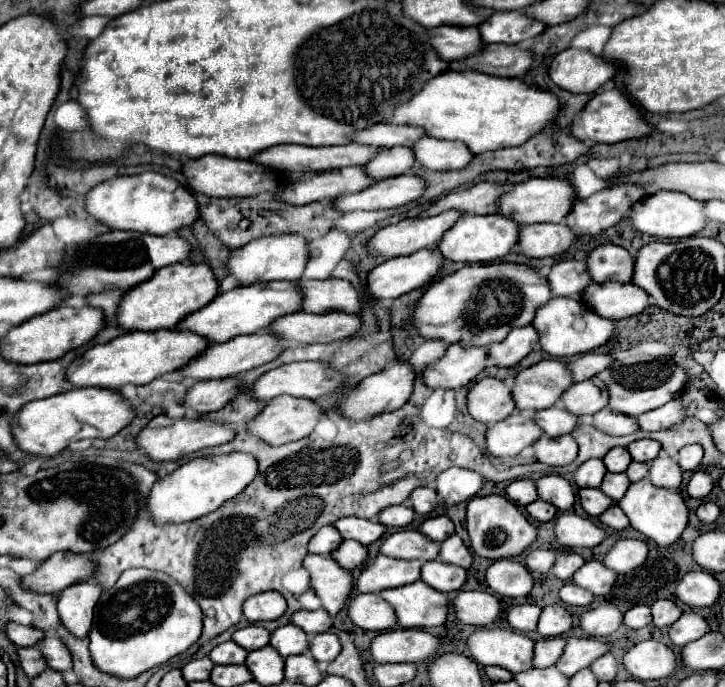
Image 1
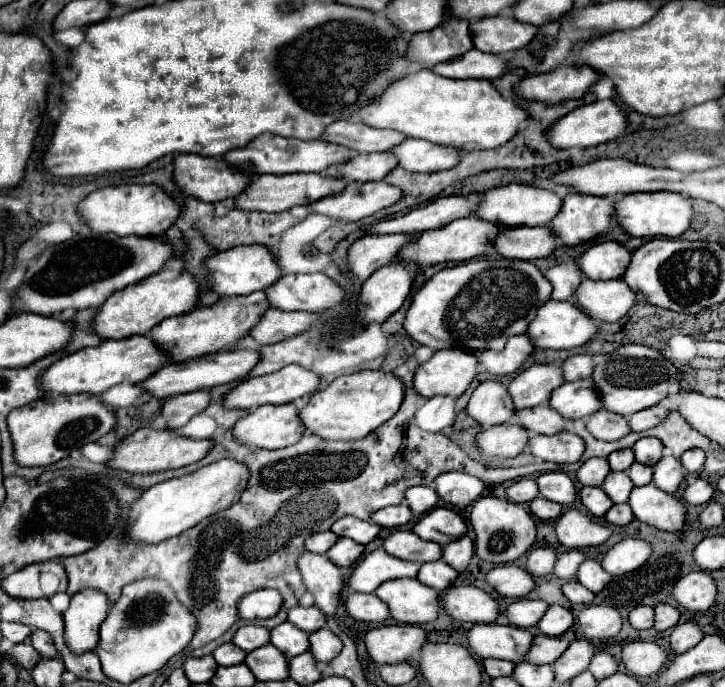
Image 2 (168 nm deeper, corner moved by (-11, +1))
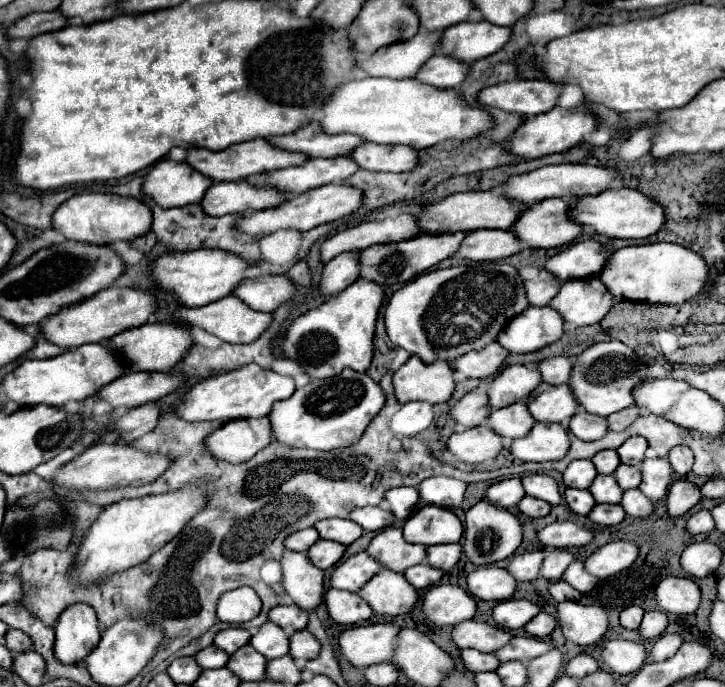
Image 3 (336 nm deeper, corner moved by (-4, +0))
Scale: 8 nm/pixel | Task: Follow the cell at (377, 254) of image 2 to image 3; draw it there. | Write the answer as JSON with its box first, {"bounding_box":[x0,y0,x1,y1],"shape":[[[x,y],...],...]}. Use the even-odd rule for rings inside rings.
{"bounding_box":[320,252,360,296],"shape":[[[346,252],[332,258],[324,266],[324,274],[320,280],[320,290],[324,296],[332,296],[342,292],[360,276],[360,252]]]}

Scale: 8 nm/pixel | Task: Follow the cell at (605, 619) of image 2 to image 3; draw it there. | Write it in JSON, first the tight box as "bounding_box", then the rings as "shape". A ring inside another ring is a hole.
{"bounding_box":[558,602,608,646],"shape":[[[562,602],[558,608],[558,624],[564,636],[580,646],[596,644],[608,630],[608,614],[600,606],[584,606],[580,602]]]}

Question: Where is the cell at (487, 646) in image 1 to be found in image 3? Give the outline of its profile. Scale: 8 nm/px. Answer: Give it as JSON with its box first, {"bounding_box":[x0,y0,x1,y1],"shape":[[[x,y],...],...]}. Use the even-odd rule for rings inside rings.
{"bounding_box":[452,620,512,654],"shape":[[[466,620],[466,622],[460,622],[458,626],[454,626],[452,640],[462,650],[474,648],[480,652],[494,654],[496,650],[500,650],[504,644],[508,644],[512,640],[512,634],[504,628],[490,626],[486,622]]]}

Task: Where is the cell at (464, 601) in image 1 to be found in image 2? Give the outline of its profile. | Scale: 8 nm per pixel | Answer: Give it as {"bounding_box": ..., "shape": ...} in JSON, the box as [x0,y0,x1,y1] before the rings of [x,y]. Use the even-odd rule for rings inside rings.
{"bounding_box":[443,585,499,623],"shape":[[[453,585],[443,595],[443,609],[455,621],[493,623],[499,615],[497,601],[479,587]]]}

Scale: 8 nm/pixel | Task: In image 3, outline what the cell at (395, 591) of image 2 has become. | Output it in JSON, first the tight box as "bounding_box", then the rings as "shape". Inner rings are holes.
{"bounding_box":[360,568,418,616],"shape":[[[388,568],[380,570],[364,588],[360,596],[372,606],[374,612],[386,616],[410,614],[418,602],[418,592],[408,584],[404,574],[392,572]]]}

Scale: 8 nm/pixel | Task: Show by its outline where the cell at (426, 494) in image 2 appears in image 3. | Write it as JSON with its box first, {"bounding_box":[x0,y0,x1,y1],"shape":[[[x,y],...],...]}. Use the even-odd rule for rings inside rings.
{"bounding_box":[384,486,420,520],"shape":[[[400,486],[400,488],[392,488],[386,492],[384,496],[390,504],[390,510],[394,512],[394,516],[398,520],[406,520],[408,516],[412,516],[412,512],[416,512],[416,508],[420,506],[420,494],[418,488],[408,488],[408,486]]]}

